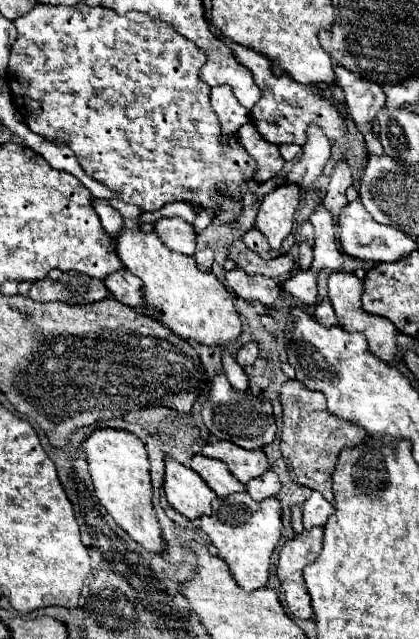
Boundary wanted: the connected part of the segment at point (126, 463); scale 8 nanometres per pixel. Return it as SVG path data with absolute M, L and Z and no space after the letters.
M100 428L90 432L82 450L86 454L86 462L90 468L90 476L94 482L96 498L108 510L108 514L118 522L118 526L128 532L138 544L152 552L162 552L164 540L160 534L160 526L152 508L152 484L148 472L148 454L144 444L128 430L120 428Z

